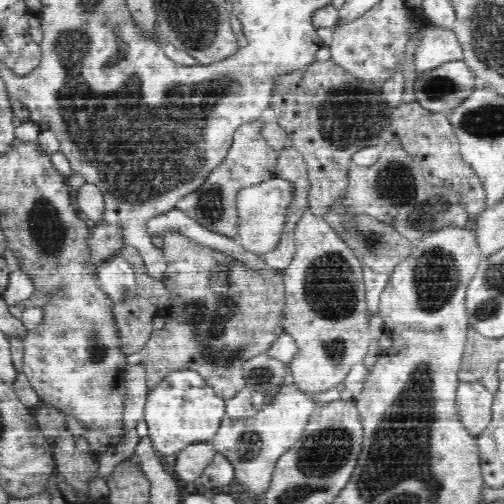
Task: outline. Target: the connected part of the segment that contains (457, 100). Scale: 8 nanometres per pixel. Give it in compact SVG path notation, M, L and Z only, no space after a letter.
M463 59L453 60L424 74L416 74L415 101L426 110L442 113L460 106L480 84Z

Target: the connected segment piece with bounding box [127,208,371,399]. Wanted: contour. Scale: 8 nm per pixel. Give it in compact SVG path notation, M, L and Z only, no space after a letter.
M310 208L295 226L296 253L289 268L282 272L282 279L268 283L252 278L252 272L244 271L233 259L200 244L195 244L182 234L167 231L163 235L163 254L167 261L164 284L169 290L169 303L157 313L164 318L162 329L152 331L144 348L127 355L127 364L143 364L148 388L157 387L175 371L193 371L210 382L210 386L223 399L232 398L238 390L244 390L244 363L253 356L266 353L281 333L288 333L300 349L293 360L293 383L308 396L326 392L343 382L358 362L368 352L371 336L368 327L364 267L358 256L336 235L324 217L318 217Z

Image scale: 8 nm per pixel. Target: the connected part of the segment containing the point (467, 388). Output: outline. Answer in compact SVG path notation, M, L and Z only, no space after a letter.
M479 383L458 384L457 404L460 406L461 423L474 436L482 434L493 415L494 394Z

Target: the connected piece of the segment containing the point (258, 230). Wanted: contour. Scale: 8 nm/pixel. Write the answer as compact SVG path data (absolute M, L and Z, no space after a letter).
M276 176L237 192L236 204L239 217L237 237L242 241L246 251L263 256L278 247L285 232L285 212L291 204L294 189L291 182Z

